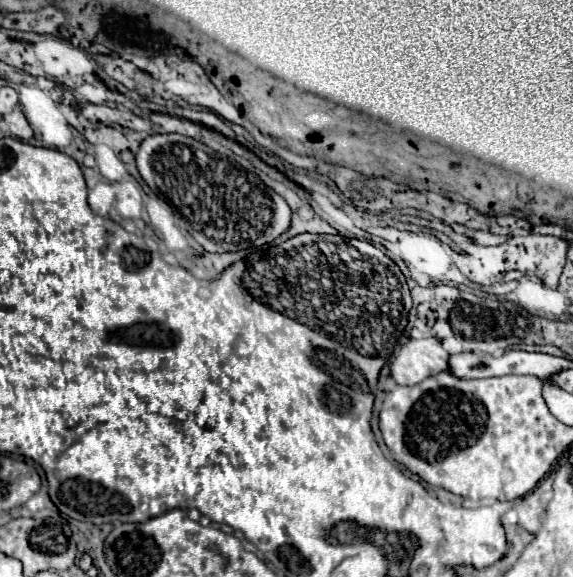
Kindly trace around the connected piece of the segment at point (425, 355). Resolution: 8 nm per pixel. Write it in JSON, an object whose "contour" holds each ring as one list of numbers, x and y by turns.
{"contour":[[409,338,401,350,393,356,389,370,397,384,411,386,423,382,431,374,439,374,449,368,449,354,443,350,437,338]]}

